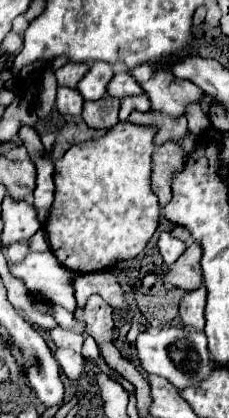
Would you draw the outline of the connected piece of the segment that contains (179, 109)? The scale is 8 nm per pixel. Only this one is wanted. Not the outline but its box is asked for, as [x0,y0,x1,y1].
[140,68,202,118]

